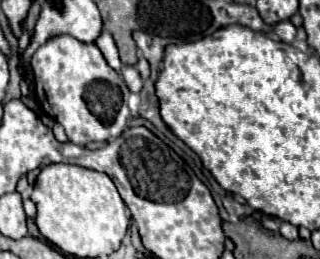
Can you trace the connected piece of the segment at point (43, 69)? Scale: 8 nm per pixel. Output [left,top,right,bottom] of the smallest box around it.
[31,35,131,143]

